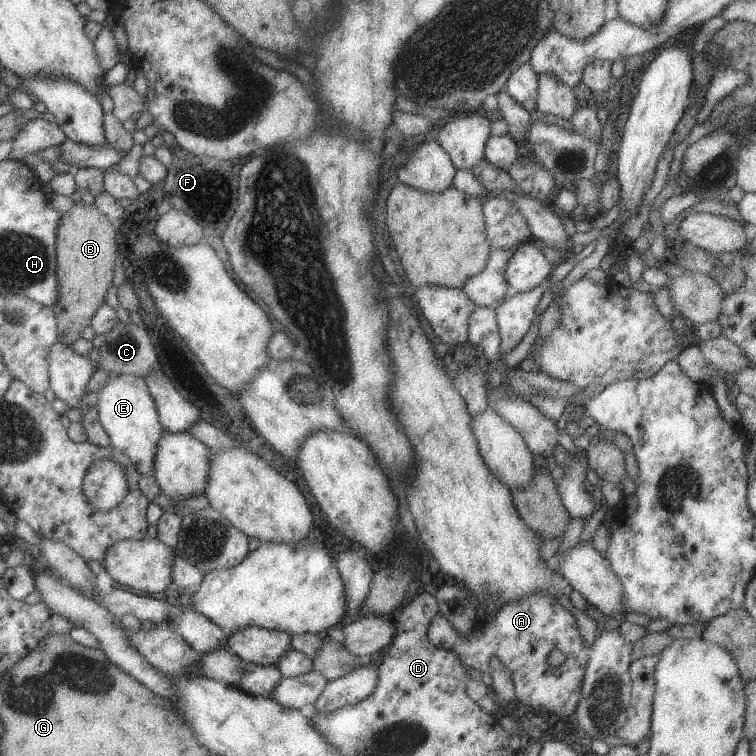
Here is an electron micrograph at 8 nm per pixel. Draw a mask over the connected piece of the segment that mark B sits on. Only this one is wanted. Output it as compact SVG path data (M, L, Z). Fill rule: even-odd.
M87 198L73 203L71 209L60 216L55 240L58 300L51 308L58 323L57 339L65 345L70 346L79 338L96 308L105 303L106 290L112 284L117 250L116 224L94 208Z

